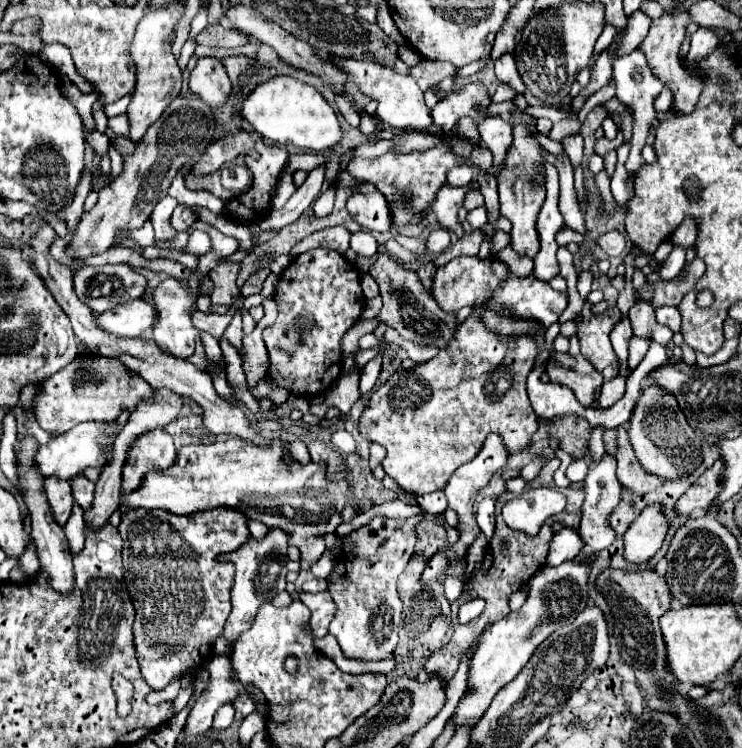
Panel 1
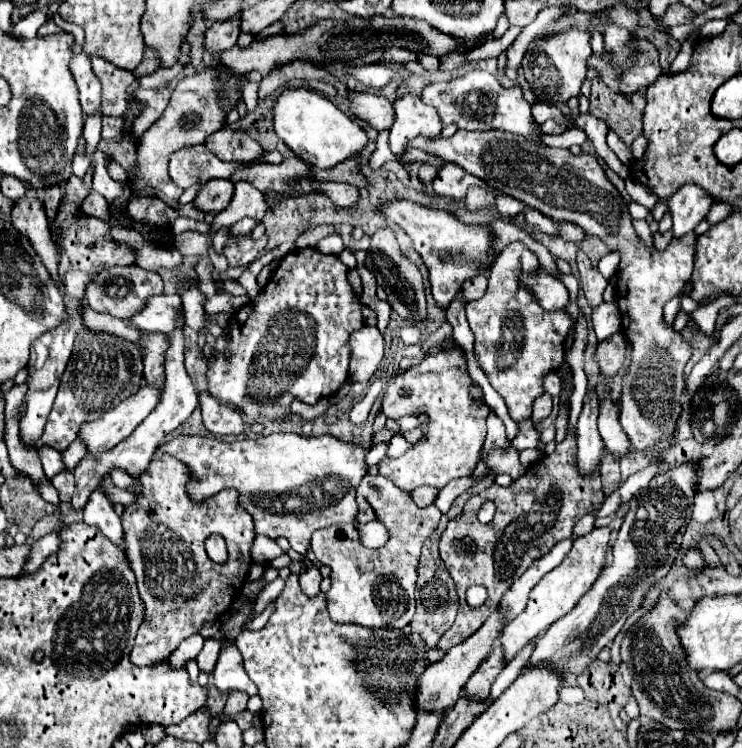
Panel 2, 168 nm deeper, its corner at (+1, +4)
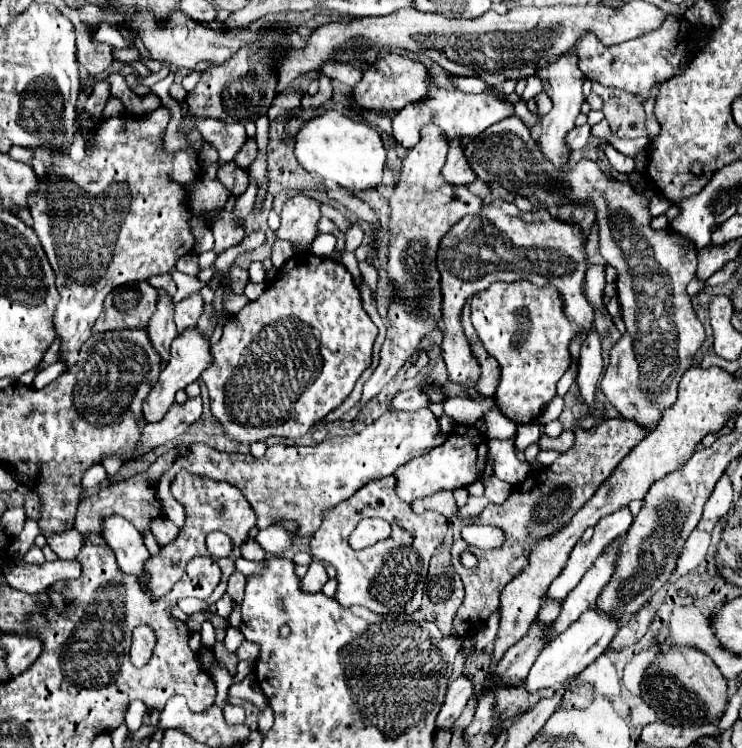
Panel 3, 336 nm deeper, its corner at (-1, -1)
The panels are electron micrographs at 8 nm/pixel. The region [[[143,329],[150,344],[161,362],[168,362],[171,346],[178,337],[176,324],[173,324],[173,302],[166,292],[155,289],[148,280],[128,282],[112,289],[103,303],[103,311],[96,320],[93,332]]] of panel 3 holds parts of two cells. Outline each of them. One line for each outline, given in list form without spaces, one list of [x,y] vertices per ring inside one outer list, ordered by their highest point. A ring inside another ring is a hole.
[[[148,280],[128,282],[112,289],[103,303],[103,311],[96,320],[93,332],[143,329],[150,322],[152,315],[159,306],[159,297],[162,292],[148,283]]]
[[[163,292],[159,297],[159,306],[145,326],[145,333],[161,362],[168,362],[172,343],[178,337],[176,324],[173,324],[173,302],[168,293]]]

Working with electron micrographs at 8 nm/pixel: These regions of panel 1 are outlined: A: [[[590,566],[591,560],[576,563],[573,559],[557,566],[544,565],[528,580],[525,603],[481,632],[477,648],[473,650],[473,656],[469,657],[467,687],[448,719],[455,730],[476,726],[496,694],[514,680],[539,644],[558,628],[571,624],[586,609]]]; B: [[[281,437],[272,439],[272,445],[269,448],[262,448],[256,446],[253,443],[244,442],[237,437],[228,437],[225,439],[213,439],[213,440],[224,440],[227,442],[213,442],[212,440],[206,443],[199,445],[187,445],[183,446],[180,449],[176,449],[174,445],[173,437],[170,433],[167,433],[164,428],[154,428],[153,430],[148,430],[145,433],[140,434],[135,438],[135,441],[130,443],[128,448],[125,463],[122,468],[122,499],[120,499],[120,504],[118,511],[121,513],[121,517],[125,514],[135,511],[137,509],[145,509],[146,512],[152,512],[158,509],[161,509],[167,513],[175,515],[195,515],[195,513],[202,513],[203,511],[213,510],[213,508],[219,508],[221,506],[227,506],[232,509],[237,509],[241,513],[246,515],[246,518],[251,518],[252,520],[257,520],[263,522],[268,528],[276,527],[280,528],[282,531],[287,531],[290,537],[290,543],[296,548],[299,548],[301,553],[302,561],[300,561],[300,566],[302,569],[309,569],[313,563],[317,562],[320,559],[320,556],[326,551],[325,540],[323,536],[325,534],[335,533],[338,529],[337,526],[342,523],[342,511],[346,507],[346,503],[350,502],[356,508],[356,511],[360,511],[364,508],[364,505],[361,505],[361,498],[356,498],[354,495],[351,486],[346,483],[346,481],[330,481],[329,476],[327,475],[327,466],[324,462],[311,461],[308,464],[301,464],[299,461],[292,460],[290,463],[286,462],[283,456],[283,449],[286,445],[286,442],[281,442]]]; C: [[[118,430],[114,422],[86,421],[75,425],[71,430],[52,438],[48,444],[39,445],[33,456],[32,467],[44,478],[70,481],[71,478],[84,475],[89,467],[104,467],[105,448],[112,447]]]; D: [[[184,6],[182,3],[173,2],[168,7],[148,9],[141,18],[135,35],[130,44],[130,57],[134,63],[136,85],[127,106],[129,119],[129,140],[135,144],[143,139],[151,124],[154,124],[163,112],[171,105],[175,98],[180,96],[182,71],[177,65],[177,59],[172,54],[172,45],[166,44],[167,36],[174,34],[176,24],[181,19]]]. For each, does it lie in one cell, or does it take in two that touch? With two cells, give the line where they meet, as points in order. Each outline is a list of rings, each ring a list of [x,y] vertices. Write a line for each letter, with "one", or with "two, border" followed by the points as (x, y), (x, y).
A: one
B: two, border (178, 449), (170, 466), (149, 470), (134, 490), (122, 495)
C: one
D: one

